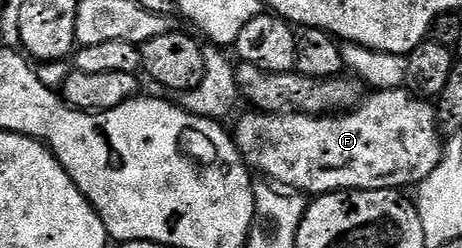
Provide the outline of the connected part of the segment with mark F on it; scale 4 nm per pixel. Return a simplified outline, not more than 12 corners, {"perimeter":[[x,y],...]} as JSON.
{"perimeter":[[381,89],[342,115],[247,111],[239,154],[303,195],[418,186],[437,109]]}

